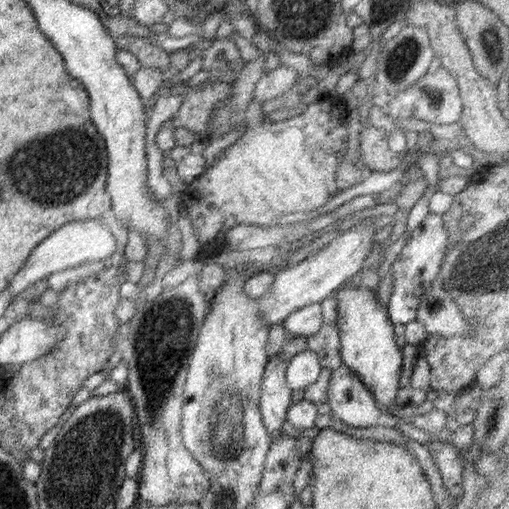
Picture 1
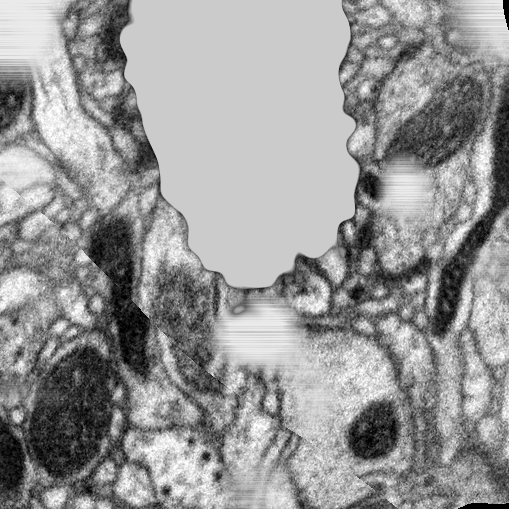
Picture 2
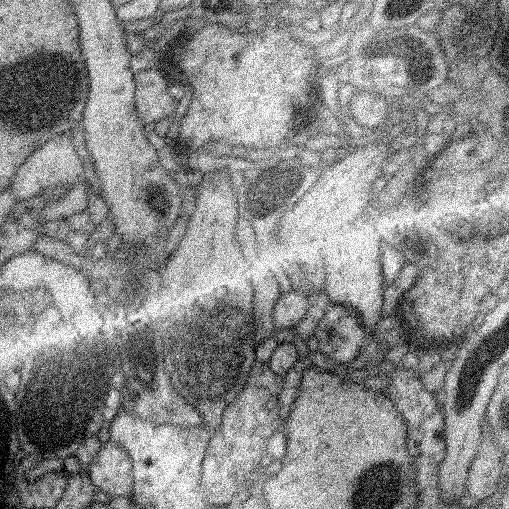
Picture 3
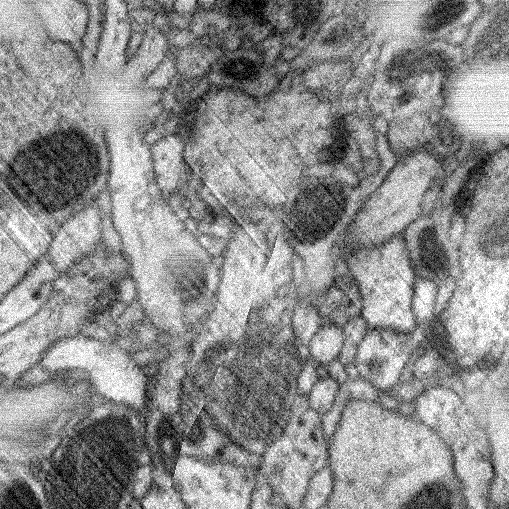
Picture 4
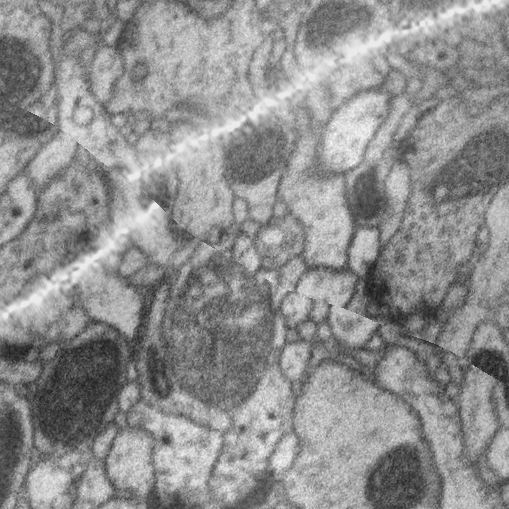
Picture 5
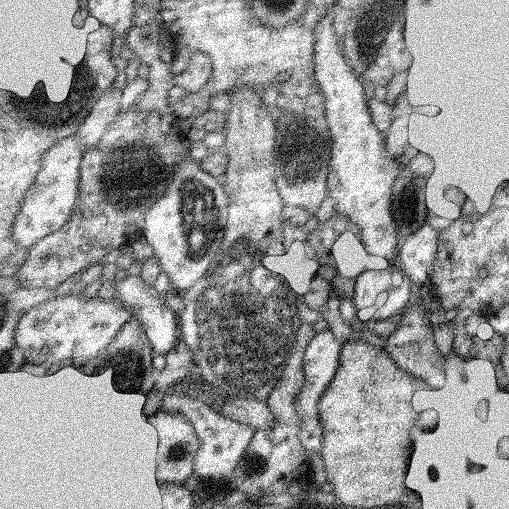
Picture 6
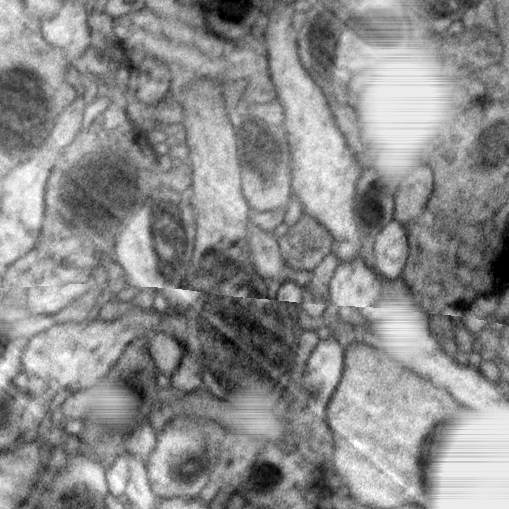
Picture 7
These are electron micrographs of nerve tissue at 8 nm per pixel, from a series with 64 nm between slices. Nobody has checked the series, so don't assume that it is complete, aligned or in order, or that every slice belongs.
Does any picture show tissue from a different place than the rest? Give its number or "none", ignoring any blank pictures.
none

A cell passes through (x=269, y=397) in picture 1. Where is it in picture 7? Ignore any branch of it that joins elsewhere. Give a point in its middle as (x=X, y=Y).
(x=265, y=246)

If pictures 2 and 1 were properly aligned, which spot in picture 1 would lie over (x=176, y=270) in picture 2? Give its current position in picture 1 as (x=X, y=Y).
(x=224, y=361)

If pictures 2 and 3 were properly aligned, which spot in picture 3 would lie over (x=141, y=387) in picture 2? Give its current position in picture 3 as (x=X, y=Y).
(x=140, y=380)

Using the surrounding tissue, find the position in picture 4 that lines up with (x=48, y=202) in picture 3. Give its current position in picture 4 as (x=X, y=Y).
(x=80, y=281)

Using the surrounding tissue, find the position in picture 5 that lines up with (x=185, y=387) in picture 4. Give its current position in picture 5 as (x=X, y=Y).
(x=174, y=310)

